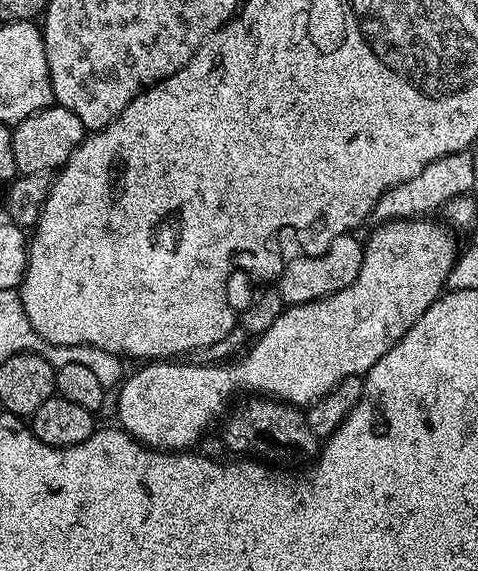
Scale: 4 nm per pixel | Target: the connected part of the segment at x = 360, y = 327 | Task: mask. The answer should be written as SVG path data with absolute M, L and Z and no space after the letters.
M430 217L394 219L390 222L375 226L374 229L375 231L370 235L370 240L368 238L365 240L362 253L362 264L360 265L360 273L356 277L356 281L352 281L352 283L344 289L340 289L336 293L326 296L324 299L313 299L307 303L295 303L287 306L280 313L280 317L276 317L276 321L272 321L272 325L269 329L253 340L254 348L252 348L243 359L238 359L235 363L150 361L145 365L139 366L142 368L140 368L135 375L127 374L116 391L117 426L121 427L123 431L127 431L127 433L132 438L137 439L138 442L145 443L147 447L153 447L159 451L184 451L193 448L195 446L193 443L200 442L202 434L204 434L218 418L218 422L223 418L224 412L227 410L226 402L229 401L230 394L237 388L250 391L246 393L261 393L283 403L313 405L317 403L323 395L330 394L331 391L341 387L347 380L365 376L366 372L370 370L370 367L376 365L376 361L380 361L380 357L384 357L384 353L388 353L388 349L392 349L392 345L396 345L400 341L400 337L404 337L404 333L408 329L412 329L412 325L415 321L438 300L439 295L443 294L446 286L446 278L448 277L448 273L454 268L454 261L456 258L456 250L454 251L455 232L451 230L449 226L443 225L443 227L441 227L440 224L433 223Z

